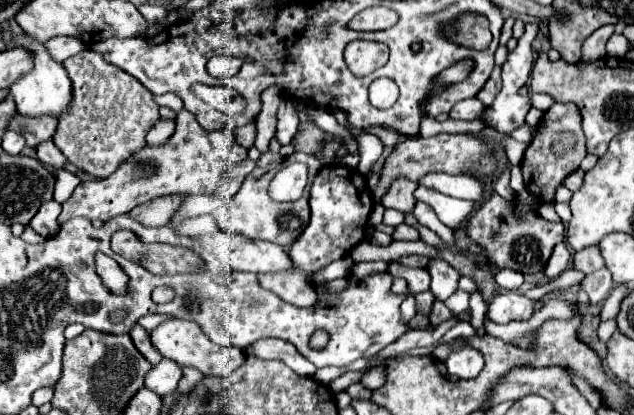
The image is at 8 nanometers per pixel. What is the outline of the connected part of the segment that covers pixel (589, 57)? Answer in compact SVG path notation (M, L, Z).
M612 24L598 28L598 30L584 42L584 60L586 60L586 62L592 62L592 60L596 60L596 58L606 56L604 46L606 46L606 40L608 40L612 34L614 34L614 26L612 26Z

